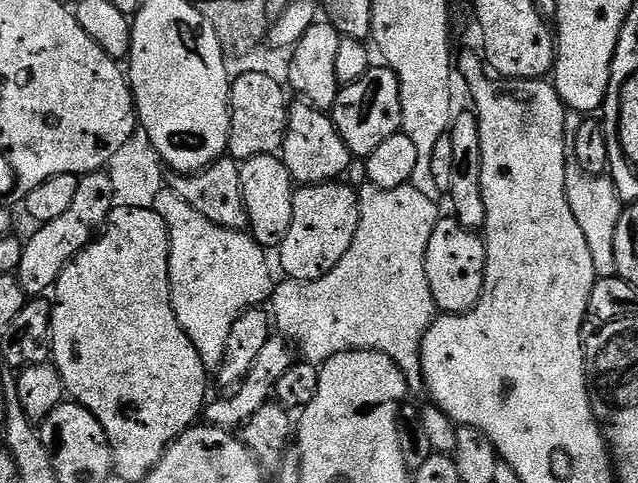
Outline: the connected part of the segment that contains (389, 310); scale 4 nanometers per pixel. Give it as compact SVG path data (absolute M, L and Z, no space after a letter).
M367 182L359 188L359 198L361 220L351 249L343 253L343 261L339 261L331 273L319 277L314 283L293 281L288 284L289 295L281 295L277 299L275 327L286 339L295 341L300 354L302 351L308 362L318 365L344 351L381 351L391 357L395 365L399 365L405 374L408 390L421 391L421 346L438 314L425 268L427 245L439 218L438 204L431 197L423 197L423 193L411 185L399 189L379 189L374 183Z

